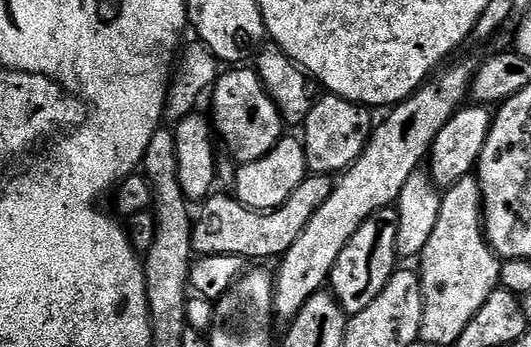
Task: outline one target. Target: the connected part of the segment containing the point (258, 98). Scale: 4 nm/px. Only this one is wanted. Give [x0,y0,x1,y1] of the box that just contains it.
[209,67,284,165]

